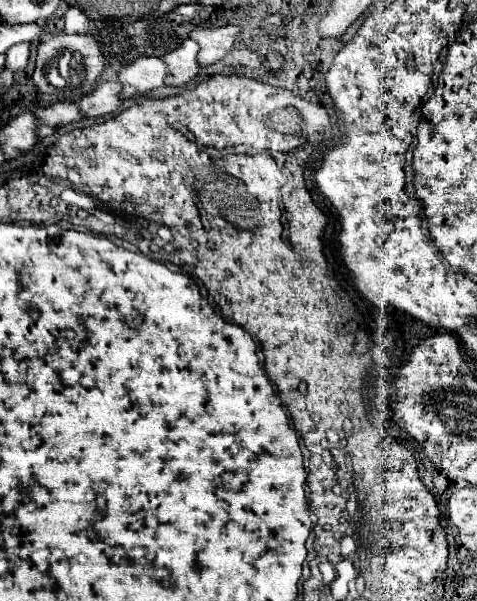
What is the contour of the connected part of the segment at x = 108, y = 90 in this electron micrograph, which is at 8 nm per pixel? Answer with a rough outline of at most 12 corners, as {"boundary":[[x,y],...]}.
{"boundary":[[99,83],[79,101],[85,117],[113,115],[123,85]]}

